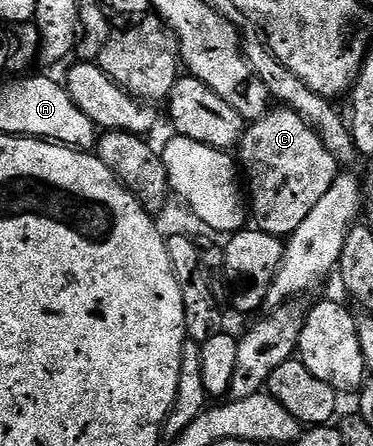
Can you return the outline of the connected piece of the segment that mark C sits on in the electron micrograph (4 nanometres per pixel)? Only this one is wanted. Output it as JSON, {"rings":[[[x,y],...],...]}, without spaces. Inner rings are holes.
{"rings":[[[283,106],[273,107],[260,120],[251,121],[245,127],[238,145],[238,168],[246,181],[246,196],[250,201],[250,216],[255,227],[271,236],[287,238],[291,236],[306,214],[318,206],[318,201],[325,196],[326,190],[335,182],[338,175],[338,162],[330,150],[324,148],[320,135],[308,125],[294,110]]]}

